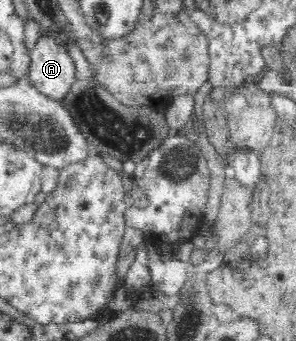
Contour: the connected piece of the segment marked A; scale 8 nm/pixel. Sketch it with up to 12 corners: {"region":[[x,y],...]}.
{"region":[[43,34],[30,51],[29,84],[65,100],[77,81],[69,53]]}

